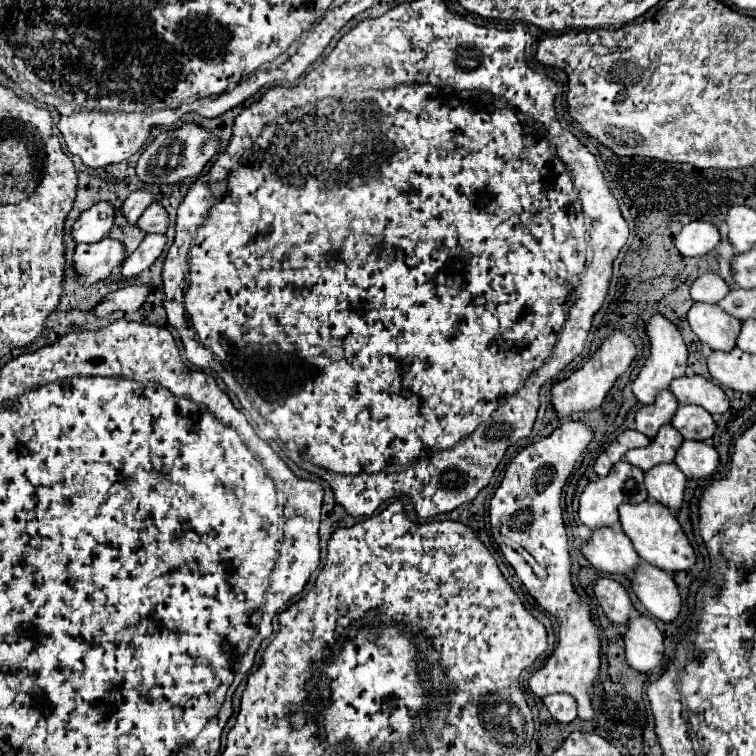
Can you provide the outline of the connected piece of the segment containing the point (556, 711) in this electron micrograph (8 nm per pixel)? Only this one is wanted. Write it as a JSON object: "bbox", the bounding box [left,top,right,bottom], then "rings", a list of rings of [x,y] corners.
{"bbox":[543,694,577,724],"rings":[[[551,694],[551,696],[545,696],[543,698],[543,704],[545,708],[549,710],[549,714],[557,720],[557,722],[563,722],[563,724],[569,724],[577,718],[577,702],[567,696],[567,694]]]}

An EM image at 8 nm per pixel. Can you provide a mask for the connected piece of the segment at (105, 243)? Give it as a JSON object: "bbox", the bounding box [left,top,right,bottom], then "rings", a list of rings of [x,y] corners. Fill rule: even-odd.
{"bbox":[73,238,125,286],"rings":[[[103,238],[95,244],[77,244],[73,252],[73,268],[81,286],[91,286],[105,280],[115,266],[121,266],[125,246],[119,240]]]}

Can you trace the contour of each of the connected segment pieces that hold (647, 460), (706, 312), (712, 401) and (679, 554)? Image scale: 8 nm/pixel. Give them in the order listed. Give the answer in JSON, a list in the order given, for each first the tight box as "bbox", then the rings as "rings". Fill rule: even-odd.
[{"bbox":[625,424,683,472],"rings":[[[665,424],[663,428],[659,428],[657,436],[651,440],[649,446],[627,452],[625,460],[629,464],[641,468],[643,472],[647,472],[649,468],[653,468],[657,464],[673,462],[675,452],[681,446],[681,442],[683,442],[683,436],[671,424]]]},{"bbox":[687,302,741,352],"rings":[[[693,302],[687,312],[687,322],[701,342],[709,344],[711,350],[723,352],[729,352],[735,346],[741,330],[741,322],[737,318],[723,312],[717,304],[707,302]]]},{"bbox":[669,376,729,414],"rings":[[[681,376],[669,386],[679,404],[703,406],[709,414],[723,414],[729,408],[727,394],[703,376]]]},{"bbox":[619,500,695,572],"rings":[[[645,500],[641,504],[621,504],[619,520],[621,520],[623,532],[629,536],[637,554],[645,562],[649,562],[661,570],[667,570],[667,572],[689,570],[695,564],[695,552],[693,552],[687,536],[683,534],[681,524],[677,522],[677,518],[673,516],[673,512],[669,508],[663,508],[663,504],[655,504],[649,500]]]}]

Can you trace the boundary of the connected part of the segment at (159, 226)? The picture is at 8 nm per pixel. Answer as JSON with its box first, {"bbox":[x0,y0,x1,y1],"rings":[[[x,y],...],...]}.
{"bbox":[137,202,167,234],"rings":[[[153,202],[145,212],[143,216],[137,220],[137,226],[139,230],[143,230],[145,234],[165,234],[167,232],[167,212],[161,204]]]}

